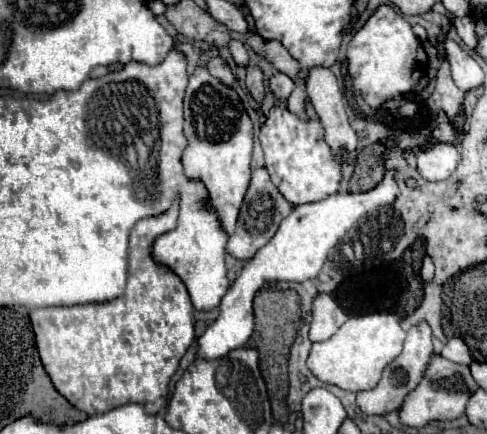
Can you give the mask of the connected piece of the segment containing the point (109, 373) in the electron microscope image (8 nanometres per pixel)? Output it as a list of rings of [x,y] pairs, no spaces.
[[[178,200],[158,216],[148,216],[136,222],[130,232],[130,260],[128,260],[128,284],[122,296],[110,302],[80,304],[80,306],[54,306],[30,310],[32,330],[36,334],[36,346],[40,360],[52,378],[56,390],[78,410],[88,416],[104,414],[124,404],[142,404],[146,414],[158,414],[166,404],[168,382],[176,372],[180,358],[194,342],[194,308],[190,304],[186,286],[164,264],[152,256],[152,244],[158,236],[176,228]]]

